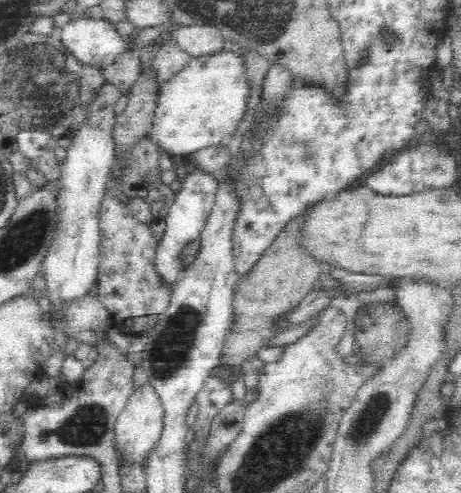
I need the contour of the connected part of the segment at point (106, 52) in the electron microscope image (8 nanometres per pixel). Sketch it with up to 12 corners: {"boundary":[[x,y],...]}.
{"boundary":[[104,17],[69,20],[57,34],[77,60],[105,67],[126,50]]}

